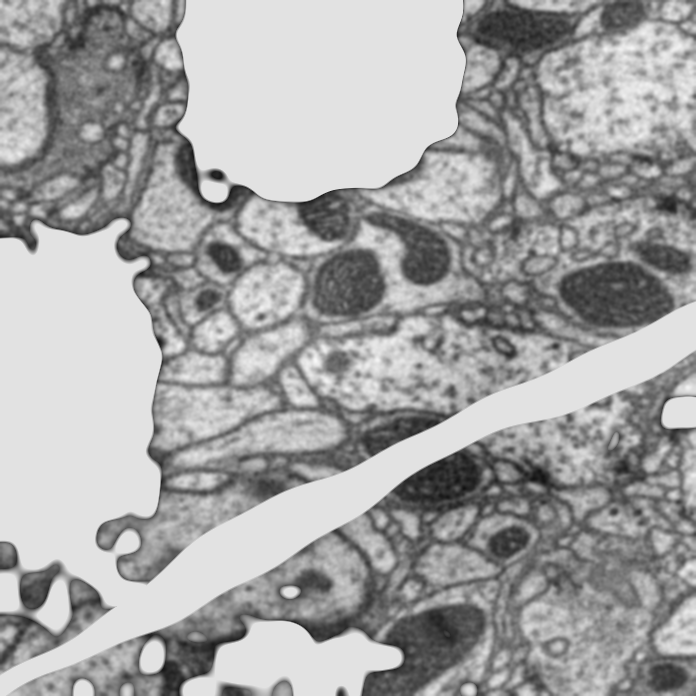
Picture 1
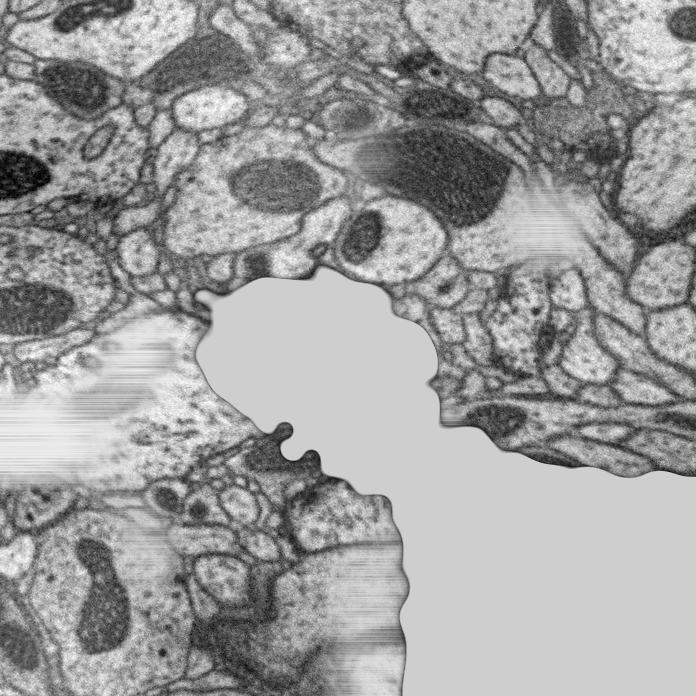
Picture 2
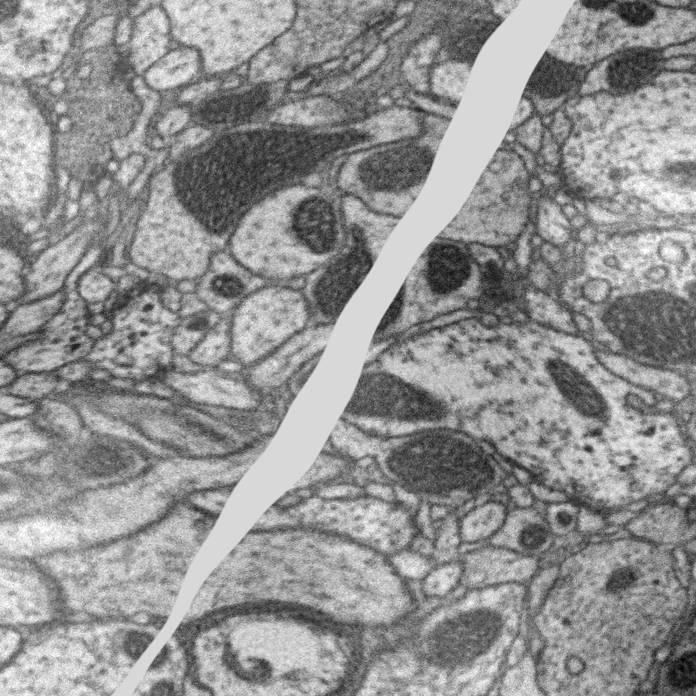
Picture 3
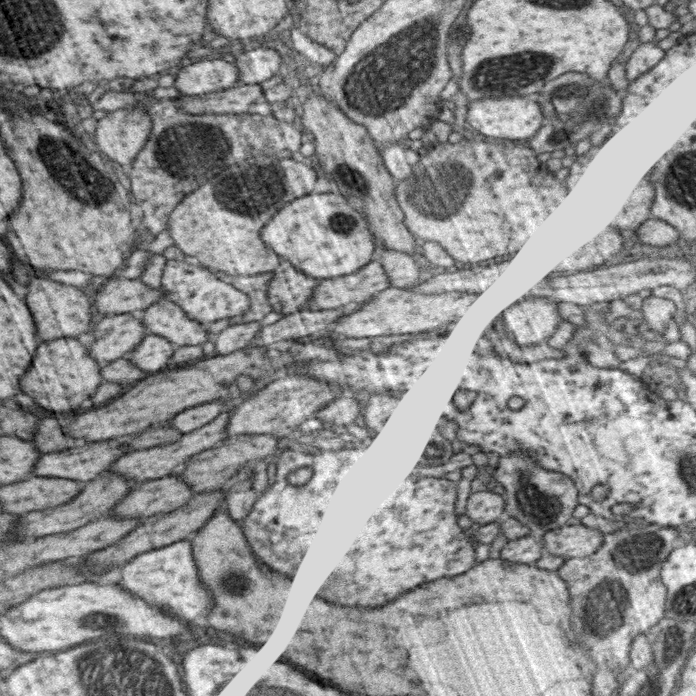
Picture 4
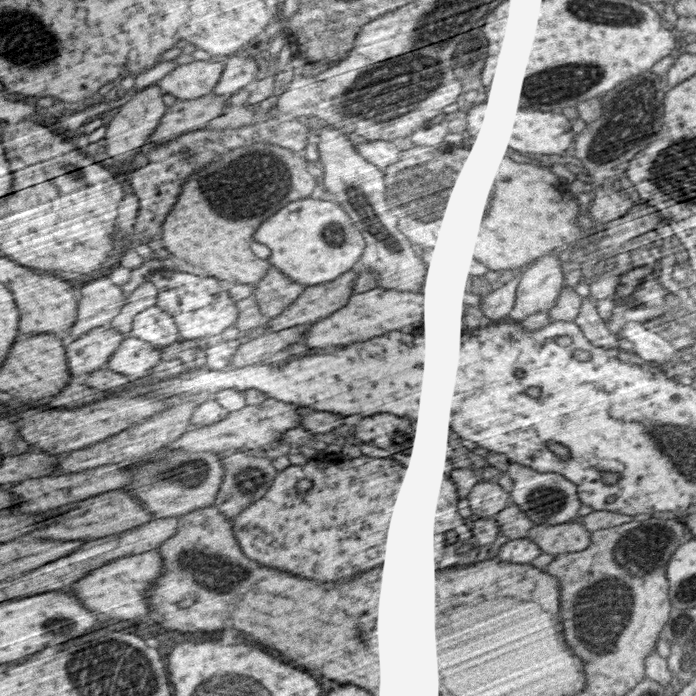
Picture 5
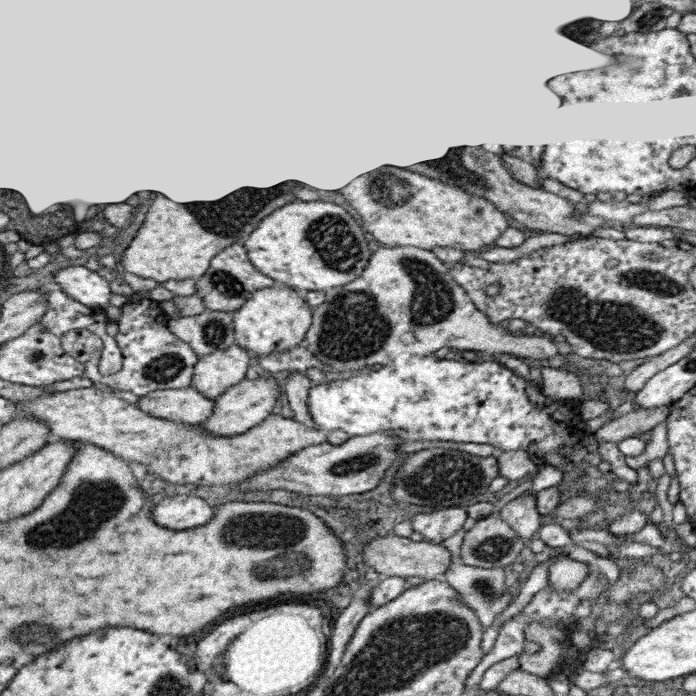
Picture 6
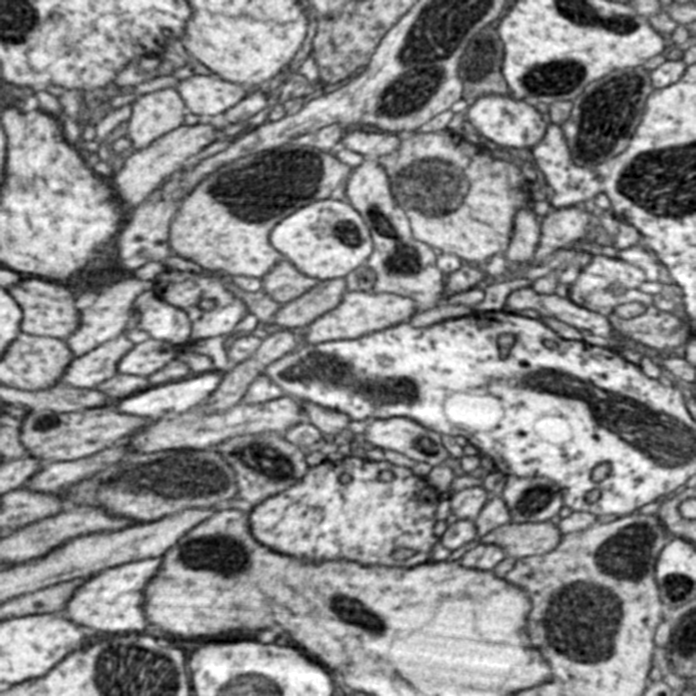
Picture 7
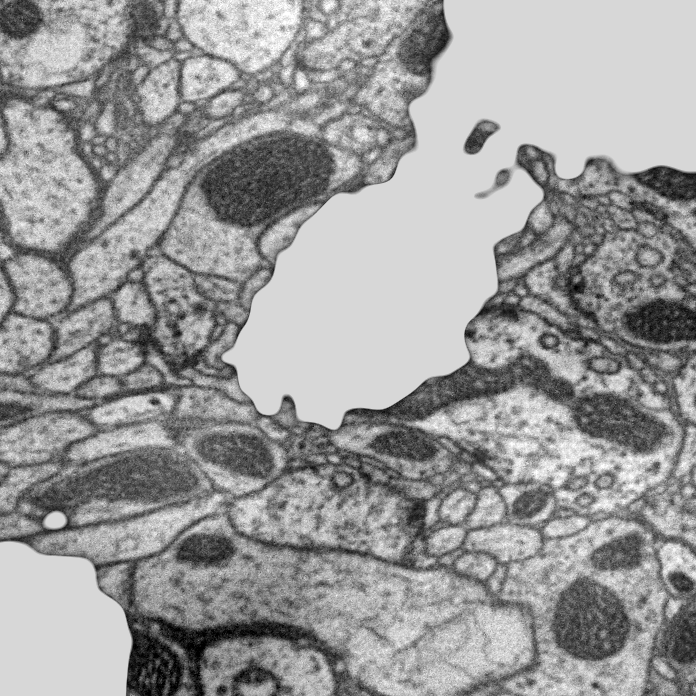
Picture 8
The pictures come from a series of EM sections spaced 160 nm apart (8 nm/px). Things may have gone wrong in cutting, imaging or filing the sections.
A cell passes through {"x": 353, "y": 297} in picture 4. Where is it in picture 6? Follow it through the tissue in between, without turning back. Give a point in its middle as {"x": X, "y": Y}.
{"x": 215, "y": 373}

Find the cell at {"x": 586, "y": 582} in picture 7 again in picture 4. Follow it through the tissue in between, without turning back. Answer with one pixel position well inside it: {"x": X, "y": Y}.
{"x": 616, "y": 593}

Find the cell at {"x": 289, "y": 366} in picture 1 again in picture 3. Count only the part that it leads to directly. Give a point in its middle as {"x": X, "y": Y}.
{"x": 446, "y": 467}

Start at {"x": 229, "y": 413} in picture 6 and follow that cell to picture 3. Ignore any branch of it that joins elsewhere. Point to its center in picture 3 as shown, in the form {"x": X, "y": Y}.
{"x": 272, "y": 372}

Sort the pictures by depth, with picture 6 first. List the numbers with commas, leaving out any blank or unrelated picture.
6, 1, 3, 2, 8, 7, 5, 4

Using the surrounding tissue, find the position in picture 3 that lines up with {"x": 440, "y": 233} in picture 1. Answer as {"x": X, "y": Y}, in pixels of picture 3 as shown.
{"x": 459, "y": 250}

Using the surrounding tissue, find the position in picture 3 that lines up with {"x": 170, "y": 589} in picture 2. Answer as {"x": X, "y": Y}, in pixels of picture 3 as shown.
{"x": 547, "y": 613}

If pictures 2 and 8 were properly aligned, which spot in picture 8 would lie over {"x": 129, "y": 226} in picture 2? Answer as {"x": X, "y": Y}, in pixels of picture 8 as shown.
{"x": 554, "y": 222}

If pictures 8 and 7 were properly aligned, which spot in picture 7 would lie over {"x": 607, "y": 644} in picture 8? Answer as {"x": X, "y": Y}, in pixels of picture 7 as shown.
{"x": 604, "y": 649}

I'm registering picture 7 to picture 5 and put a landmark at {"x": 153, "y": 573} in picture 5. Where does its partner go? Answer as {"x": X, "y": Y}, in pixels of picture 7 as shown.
{"x": 176, "y": 580}

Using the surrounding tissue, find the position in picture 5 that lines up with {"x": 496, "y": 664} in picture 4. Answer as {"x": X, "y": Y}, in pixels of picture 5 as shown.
{"x": 507, "y": 659}

